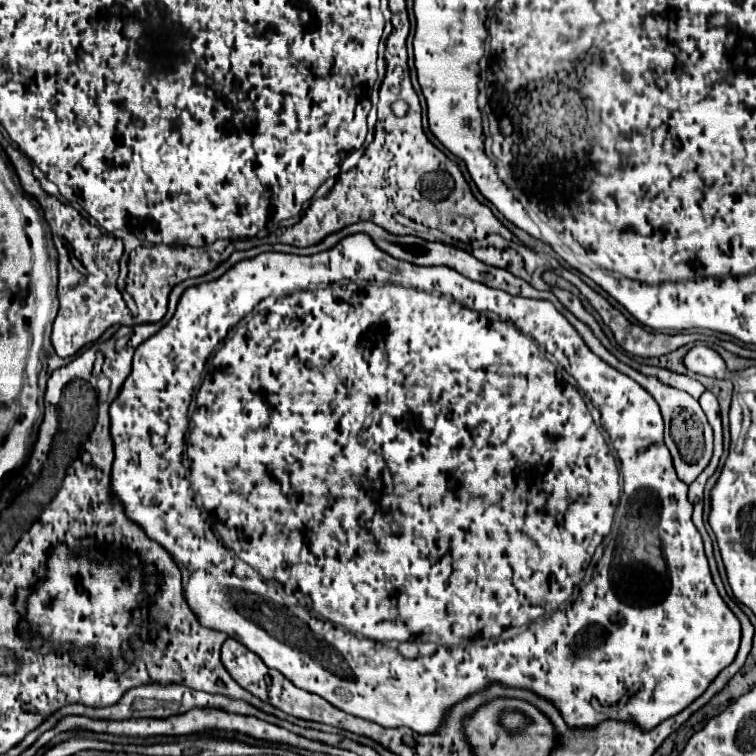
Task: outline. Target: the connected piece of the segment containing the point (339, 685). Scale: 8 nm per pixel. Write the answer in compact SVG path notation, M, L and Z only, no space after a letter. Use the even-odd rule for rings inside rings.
M358 233L358 235L348 235L348 237L344 237L344 239L342 239L342 241L340 241L340 243L338 243L338 245L336 245L336 247L332 247L332 249L328 249L328 251L322 251L322 253L316 253L316 255L310 255L310 257L300 257L300 255L288 255L288 253L260 253L260 255L258 255L258 257L254 257L254 259L246 259L246 261L240 261L240 263L236 263L236 265L234 265L234 267L232 267L232 269L228 269L228 271L226 271L226 273L224 273L224 275L222 275L222 277L220 277L220 279L216 279L216 281L210 281L210 283L202 283L202 285L196 285L196 287L190 287L190 289L186 289L186 291L184 291L184 295L182 295L182 297L180 297L180 303L178 303L178 309L176 309L176 313L174 313L174 317L172 317L172 319L170 319L170 323L168 323L168 325L166 325L166 327L162 327L162 329L160 329L160 331L158 331L158 333L156 333L156 335L152 335L152 337L150 337L150 339L148 339L148 341L146 341L146 343L142 343L142 345L140 345L140 347L138 347L138 349L136 349L136 353L134 353L134 363L132 363L132 373L130 373L130 375L128 375L128 379L126 379L126 381L124 381L124 385L122 385L122 391L120 391L120 395L118 395L118 399L116 399L116 401L114 401L114 403L112 403L112 405L110 405L110 419L112 419L112 427L110 427L110 431L112 431L112 439L114 439L114 453L116 453L116 457L114 457L114 465L112 465L112 497L118 497L118 499L120 499L120 501L122 501L122 505L124 505L124 509L126 509L126 515L128 515L128 519L132 519L132 521L134 521L134 523L138 523L138 525L140 525L140 527L142 527L142 529L144 529L144 531L146 531L146 535L148 535L148 537L150 537L150 539L154 539L154 541L158 541L158 543L160 543L160 545L162 545L162 547L166 547L166 551L168 551L168 553L172 553L172 557L174 557L174 559L176 559L176 563L178 563L178 567L180 567L180 571L182 571L182 585L184 585L184 595L186 595L186 601L188 601L188 605L190 605L190 609L192 609L192 611L194 611L194 613L196 613L196 615L198 615L198 619L200 619L200 623L202 623L202 625L204 625L204 627L208 627L208 629L218 629L218 631L224 631L224 633L228 633L228 635L230 635L230 637L232 637L232 639L236 639L236 641L240 641L240 643L242 643L242 645L246 645L246 647L248 647L248 649L250 649L250 651L254 651L254 653L256 653L256 655L260 655L260 657L262 657L262 661L264 661L264 663L266 663L266 665L268 665L268 667L272 667L272 669L278 669L278 671L280 671L280 673L282 673L282 675L284 675L284 677L286 677L286 679L290 679L290 681L292 681L292 683L294 683L294 685L296 685L296 687L300 687L300 689L306 689L306 691L310 691L310 693L316 693L316 695L320 695L320 697L322 697L322 699L326 699L326 701L328 701L328 703L332 703L332 705L334 705L334 707L338 707L338 709L342 709L342 711L346 711L346 713L350 713L350 715L356 715L356 717L362 717L362 719L368 719L368 721L374 721L374 723L378 723L378 725L382 725L382 727L410 727L410 729L412 729L412 731L416 731L416 733L422 733L422 735L424 735L424 733L434 733L434 731L436 731L436 729L438 729L438 727L440 727L440 723L442 723L442 719L444 719L444 715L446 715L446 711L448 711L448 707L452 707L452 705L454 705L454 703L458 703L458 701L460 701L460 699L464 699L464 697L466 697L466 695L470 695L470 693L474 693L474 691L480 691L480 689L484 689L484 687L486 687L486 685L488 685L488 683L490 683L490 681L500 681L500 683L506 683L506 685L512 685L512 687L524 687L524 689L530 689L530 691L534 691L534 693L538 693L538 695L542 695L542 697L546 697L546 699L550 699L550 701L552 701L552 703L554 703L554 705L556 705L556 707L558 707L558 709L560 709L560 713L562 713L562 717L564 717L564 721L566 721L566 723L568 723L568 725L570 725L570 727L582 727L582 725L596 725L596 723L600 723L600 721L602 721L602 719L610 719L610 717L614 717L614 719L624 719L624 721L634 721L634 723L638 723L638 725L640 725L640 727L644 727L644 729L652 729L652 727L656 727L656 725L658 725L658 723L662 723L662 721L664 721L664 719L668 719L668 717L672 717L672 715L676 715L676 713L680 713L680 711L682 711L682 709L686 709L686 707L688 707L688 705L690 705L690 703L692 703L692 701L694 701L694 699L698 699L698 697L700 697L700 695L702 695L702 693L704 693L704 691L706 691L706 687L708 687L708 685L710 685L710 683L712 683L712 679L716 679L716 675L718 675L718 673L720 673L720 671L722 671L722 669L724 669L724 667L728 667L728 665L730 665L730 663L732 663L732 661L734 661L734 657L736 657L736 653L738 653L738 645L740 645L740 621L738 621L738 619L736 619L736 615L734 615L734 613L732 613L732 611L730 611L730 609L728 609L728 605L726 605L726 603L724 603L724 599L722 599L722 597L720 597L720 593L718 593L718 589L716 589L716 585L714 585L714 581L712 581L712 577L710 577L710 569L708 569L708 561L706 561L706 555L704 555L704 547L702 547L702 537L700 537L700 533L698 533L698 531L696 531L696 527L694 527L694 523L692 523L692 503L690 503L690 501L688 501L688 485L686 485L686 483L684 483L684 487L686 487L686 493L684 493L684 497L680 497L680 495L674 495L674 497L672 497L672 457L670 457L670 451L668 451L668 449L666 449L666 445L664 445L664 437L662 437L662 433L664 433L664 419L662 419L662 415L660 415L660 407L656 407L656 401L654 401L654 399L652 399L652 397L650 397L650 395L648 395L648 393L646 393L646 391L644 391L644 389L642 389L642 387L640 387L640 385L638 385L638 383L636 383L636 381L632 381L632 379L630 379L630 377L626 377L626 375L622 375L622 373L620 373L620 371L616 371L616 369L614 369L614 367L608 367L608 365L606 365L606 363L604 363L604 361L602 361L602 359L598 359L598 357L596 357L596 355L592 355L592 351L588 351L588 347L584 347L584 341L582 341L582 339L580 339L580 335L576 335L576 331L574 331L574 327L572 327L572 325L570 325L570 323L568 323L568 321L566 321L566 319L564 319L564 317L562 317L562 315L560 315L560 313L558 313L558 311L556 311L556 307L554 307L554 305L552 305L552 303L550 303L550 301L538 301L538 299L524 299L524 297L514 297L514 295L504 295L504 291L492 291L492 289L490 289L490 287L484 287L484 285L480 285L480 283L472 283L472 279L466 279L466 277L464 277L464 275L460 275L460 273L458 273L458 271L452 271L452 269L450 269L450 267L420 267L420 265L414 265L414 263L404 263L404 261L400 261L400 259L392 259L392 257L390 257L390 255L388 255L388 253L384 253L384 251L378 251L378 249L376 249L376 245L374 245L374 243L372 243L372 239L368 239L368 235L362 235L362 233ZM218 343L224 343L224 345L222 345L222 347L220 347L220 351L218 351L218 353L216 353L216 355L214 355L214 359L212 359L212 363L210 363L210 367L208 367L208 373L206 373L206 377L204 377L204 381L202 381L202 385L200 385L200 375L202 375L202 371L204 371L204 367L206 367L206 363L208 363L208 359L210 359L210 353L212 353L212 351L214 351L214 347L216 347L216 345L218 345ZM198 385L200 385L200 389L198 389L198 393L196 393L196 405L198 405L198 407L196 407L196 413L194 413L194 415L192 415L192 425L190 425L190 423L188 423L188 405L190 405L190 401L192 401L192 395L194 395L194 391L196 391L196 387L198 387ZM582 393L586 393L586 395L588 395L588 399L590 399L590 403L592 403L592 405L594 405L594 407L596 407L596 409L598 409L598 411L600 411L600 417L602 417L602 427L604 427L604 431L606 431L606 433L608 433L608 435L610 435L610 439L612 439L612 447L614 447L614 451L616 451L616 453L618 453L618 459L620 459L620 469L622 469L622 477L624 477L624 489L622 489L622 493L620 493L620 469L618 469L618 461L616 461L616 457L614 457L614 453L612 453L612 451L610 451L610 449L608 449L608 445L606 445L606 441L604 441L604 437L602 437L602 433L600 433L600 431L598 431L598 429L596 429L596 425L594 425L594 421L592 421L592 417L590 417L590 413L588 413L588 409L586 409L586 401L584 401L584 397L582 397ZM186 423L188 423L188 429L190 429L190 437L188 437L188 447L186 447L186 455L188 455L188 463L190 463L190 475L188 475L188 467L186 467L186 465L184 465L184 463L182 463L182 459L184 459L184 457L182 457L182 451L184 451L184 443L182 443L182 437L184 437L184 439L186 439ZM566 527L568 527L568 535L572 535L572 539L576 539L576 543L580 543L580 547L584 547L584 551L588 551L588 553L566 553ZM610 527L612 527L612 541L610 541L610 543L608 543L608 545L606 545L606 549L604 549L604 555L602 555L602 559L600 559L600 561L598 561L598 563L596 563L596 567L594 567L594 571L592 571L592 577L590 577L590 581L586 581L586 583L582 583L582 579L584 579L584 573L586 573L586 567L588 567L588 565L590 565L590 563L591 563L591 561L592 561L592 557L594 557L594 551L596 551L596 547L598 547L598 545L600 545L600 543L602 543L602 539L604 539L604 537L606 537L606 535L608 535L608 533L610 533ZM232 553L234 553L234 555L236 555L236 557L238 557L238 559L240 559L240 561L244 561L244 563L248 563L248 565L250 565L250 567L252 567L252 569L254 569L254 571L252 571L252 575L250 575L250 573L242 573L242 575L236 575L236 573L234 573L234 567L232 567ZM400 641L432 641L432 643L436 643L436 645L438 645L438 649L436 649L436 653L432 653L432 655L430 655L430 657L416 657L416 659L404 659L404 657L402 657L402 655L400 655L400 651L398 651L398 649L396 649L396 645L398 645L398 643L400 643Z

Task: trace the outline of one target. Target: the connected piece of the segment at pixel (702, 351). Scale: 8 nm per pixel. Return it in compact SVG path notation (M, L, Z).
M697 344L684 355L684 367L692 373L714 377L714 379L726 379L728 369L722 361L722 357L710 349L710 347Z

